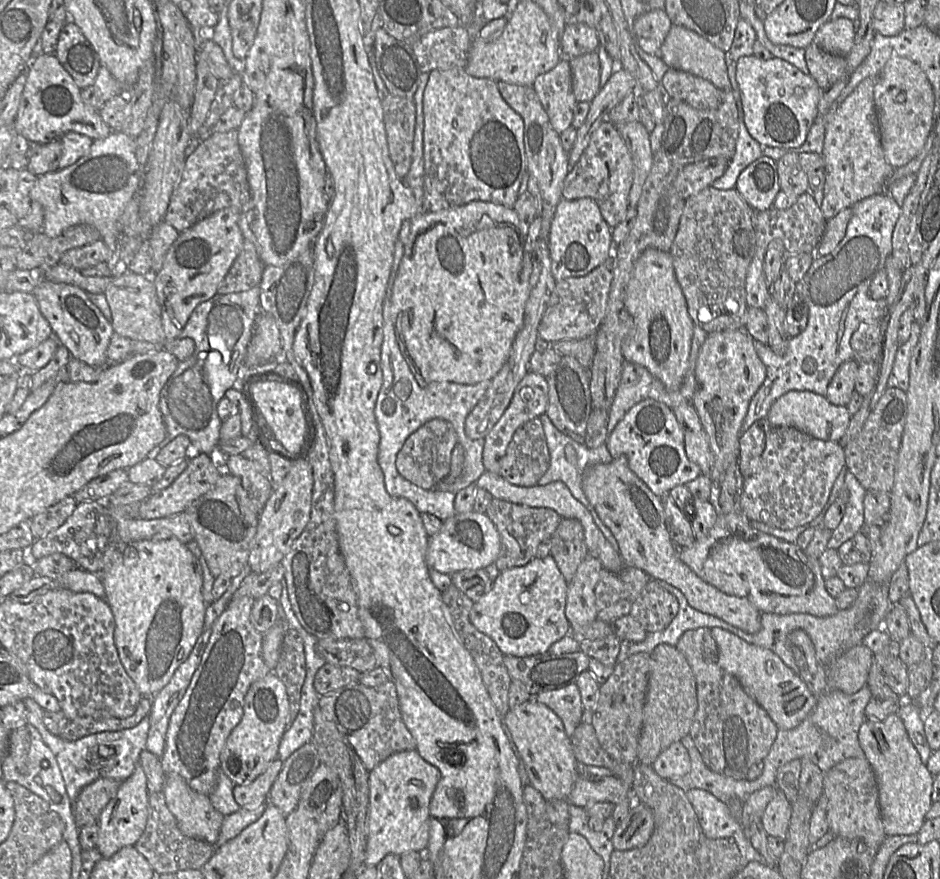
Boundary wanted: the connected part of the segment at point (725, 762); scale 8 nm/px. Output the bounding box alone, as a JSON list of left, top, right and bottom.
[677,628,778,779]

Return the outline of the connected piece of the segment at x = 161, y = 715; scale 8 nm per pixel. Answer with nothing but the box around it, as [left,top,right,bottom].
[145,627,211,758]

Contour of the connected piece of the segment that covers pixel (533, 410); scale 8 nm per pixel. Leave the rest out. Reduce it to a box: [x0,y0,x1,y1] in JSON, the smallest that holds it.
[483,372,548,474]

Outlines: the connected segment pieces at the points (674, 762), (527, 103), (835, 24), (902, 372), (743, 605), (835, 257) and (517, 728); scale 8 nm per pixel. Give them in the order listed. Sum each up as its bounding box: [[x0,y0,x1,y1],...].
[[651,741,691,779],[498,82,570,249],[813,17,855,55],[887,322,920,392],[582,456,762,633],[741,192,902,432],[503,695,579,801]]

